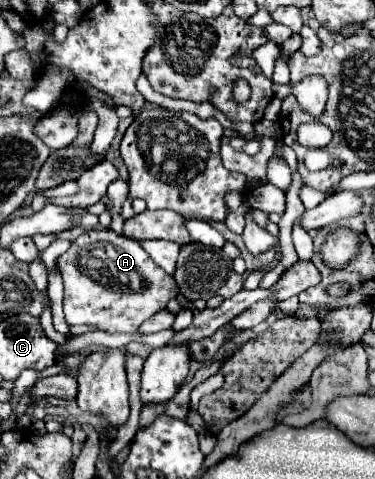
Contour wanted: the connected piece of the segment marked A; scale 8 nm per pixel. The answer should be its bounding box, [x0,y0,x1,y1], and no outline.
[59,228,179,334]

